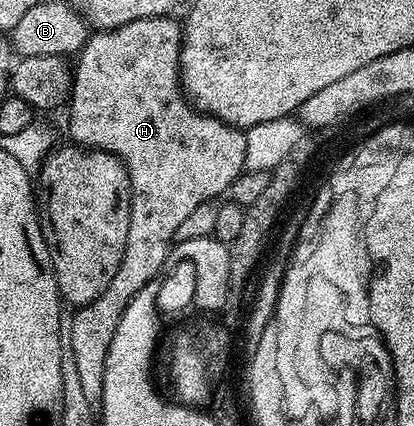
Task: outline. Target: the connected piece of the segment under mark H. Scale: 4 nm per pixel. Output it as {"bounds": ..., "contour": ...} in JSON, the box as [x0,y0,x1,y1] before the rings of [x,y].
{"bounds":[66,16,245,406],"contour":[[[170,16],[138,18],[134,22],[126,22],[126,26],[93,31],[74,60],[72,95],[66,105],[68,132],[76,139],[73,141],[77,145],[119,156],[128,171],[132,191],[130,230],[126,234],[126,250],[118,271],[114,278],[110,278],[110,286],[106,286],[94,302],[79,305],[73,311],[76,313],[72,321],[66,324],[66,347],[74,354],[82,391],[93,406],[99,405],[102,398],[110,338],[114,338],[114,330],[118,330],[118,322],[122,322],[122,314],[126,306],[130,306],[130,298],[165,271],[169,263],[168,251],[174,248],[174,230],[178,230],[178,225],[200,203],[216,200],[220,195],[223,197],[234,178],[245,171],[245,133],[222,122],[217,116],[197,110],[186,99],[180,86],[181,43],[182,24],[179,19]]]}

